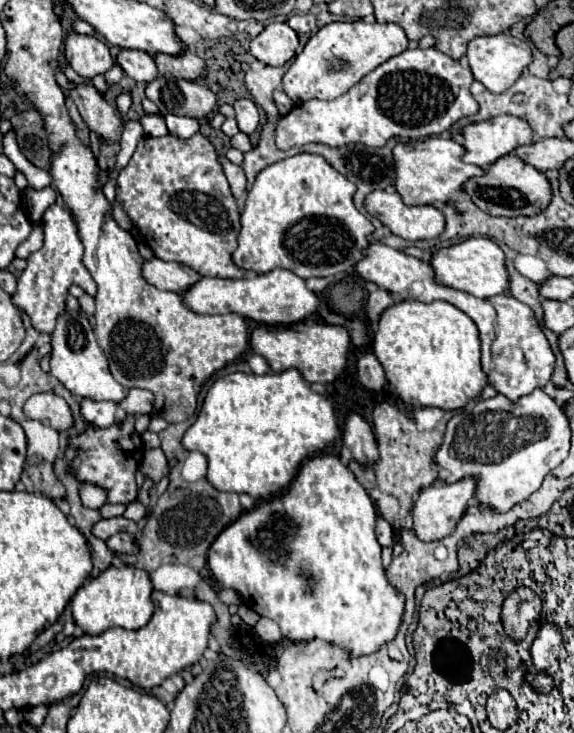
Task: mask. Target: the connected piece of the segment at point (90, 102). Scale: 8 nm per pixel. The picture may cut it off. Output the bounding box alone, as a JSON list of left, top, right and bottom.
[69,80,121,170]

